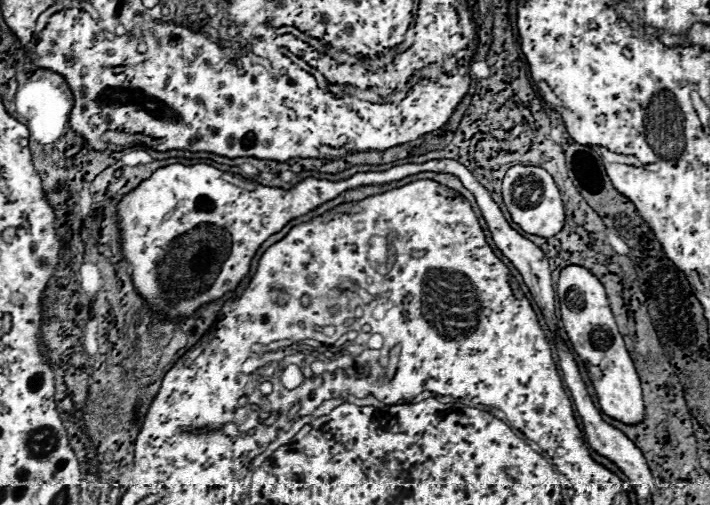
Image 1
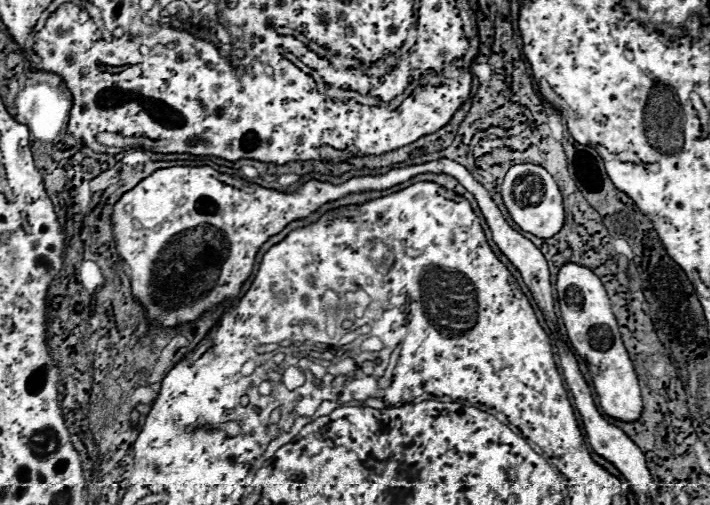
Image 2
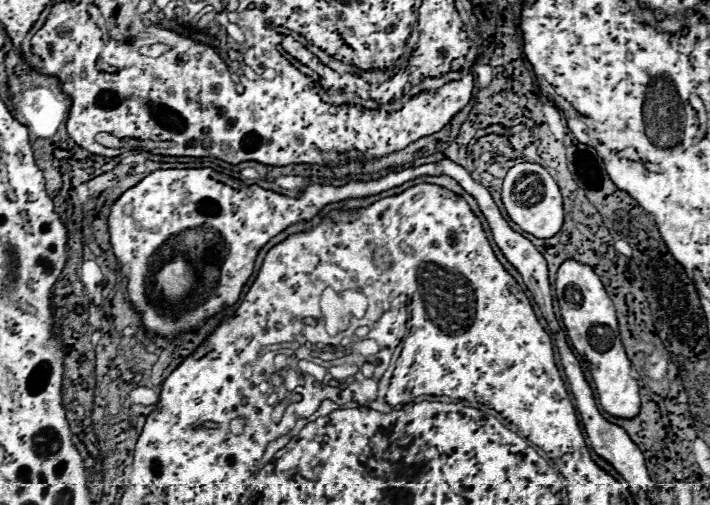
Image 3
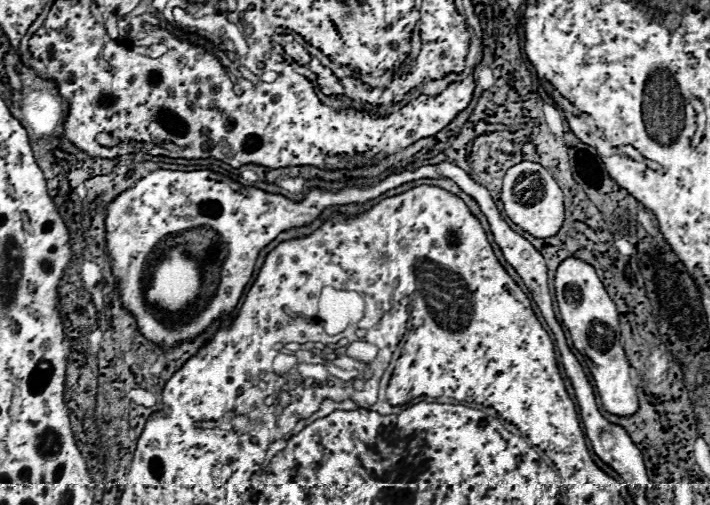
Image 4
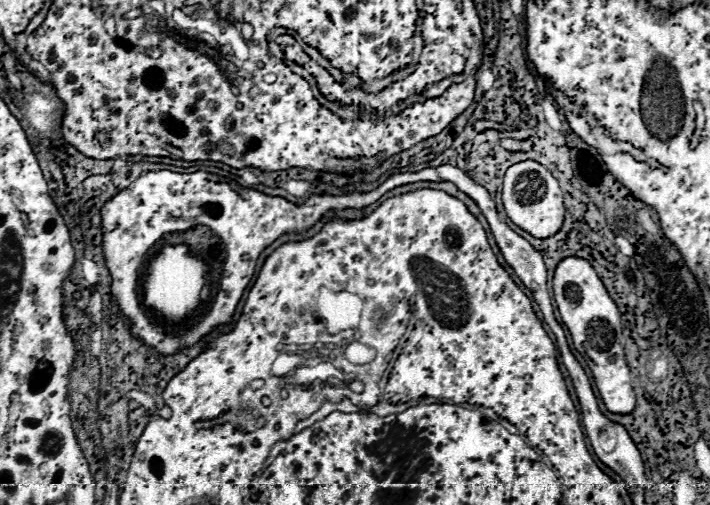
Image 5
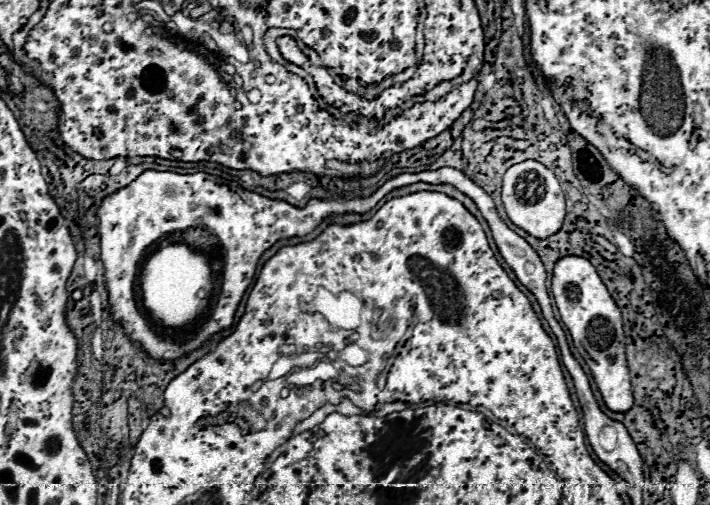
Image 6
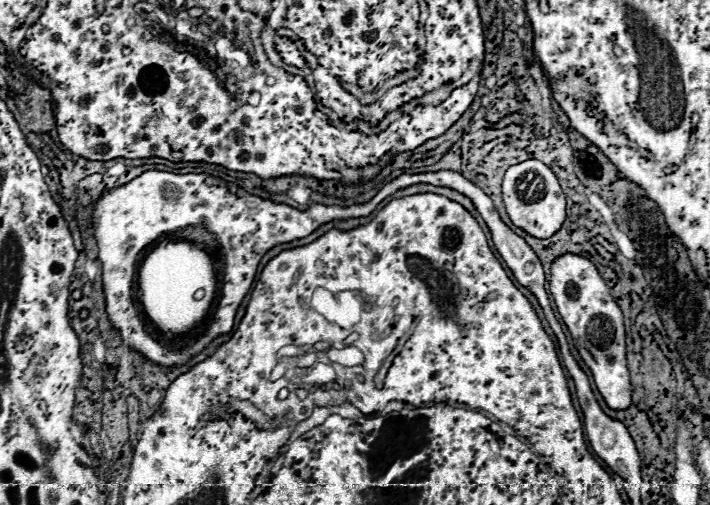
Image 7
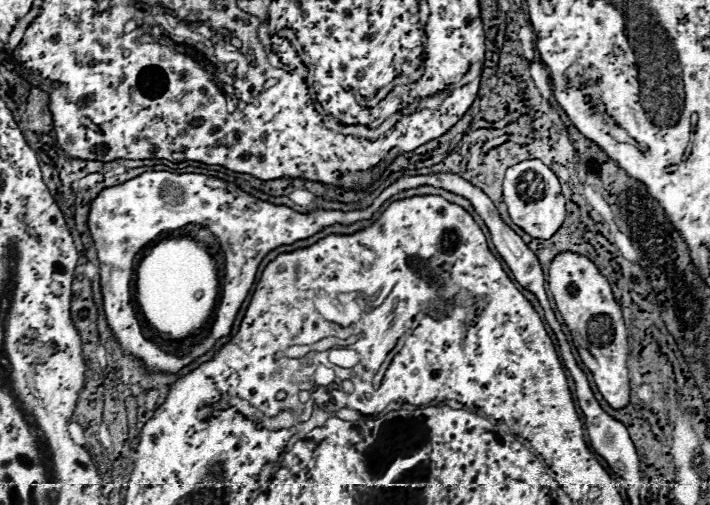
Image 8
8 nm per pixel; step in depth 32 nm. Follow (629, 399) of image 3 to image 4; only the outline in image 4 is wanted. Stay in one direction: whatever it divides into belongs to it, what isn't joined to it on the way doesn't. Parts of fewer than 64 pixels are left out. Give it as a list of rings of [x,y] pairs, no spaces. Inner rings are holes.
[[[566,258],[556,270],[554,288],[556,288],[558,306],[560,306],[560,316],[562,316],[562,322],[566,322],[574,348],[590,360],[590,370],[592,370],[602,406],[610,414],[616,414],[616,416],[636,414],[638,394],[630,378],[630,364],[620,344],[618,312],[616,312],[614,302],[606,294],[604,284],[600,282],[598,274],[594,272],[590,264],[576,260],[576,258]]]

